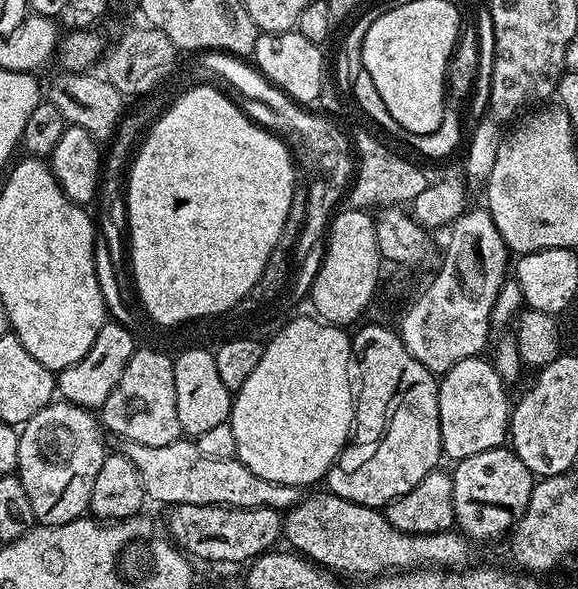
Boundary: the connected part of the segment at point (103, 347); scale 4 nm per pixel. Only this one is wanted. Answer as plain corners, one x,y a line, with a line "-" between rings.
106,321
103,329
99,329
99,337
95,337
95,345
91,345
91,349
87,349
75,365
67,365
67,369
56,372
56,394
66,403
99,409
107,397
111,397
111,389
119,385
119,377
123,377
123,369
127,369
127,361
131,361
132,351
136,347
131,333
123,324

